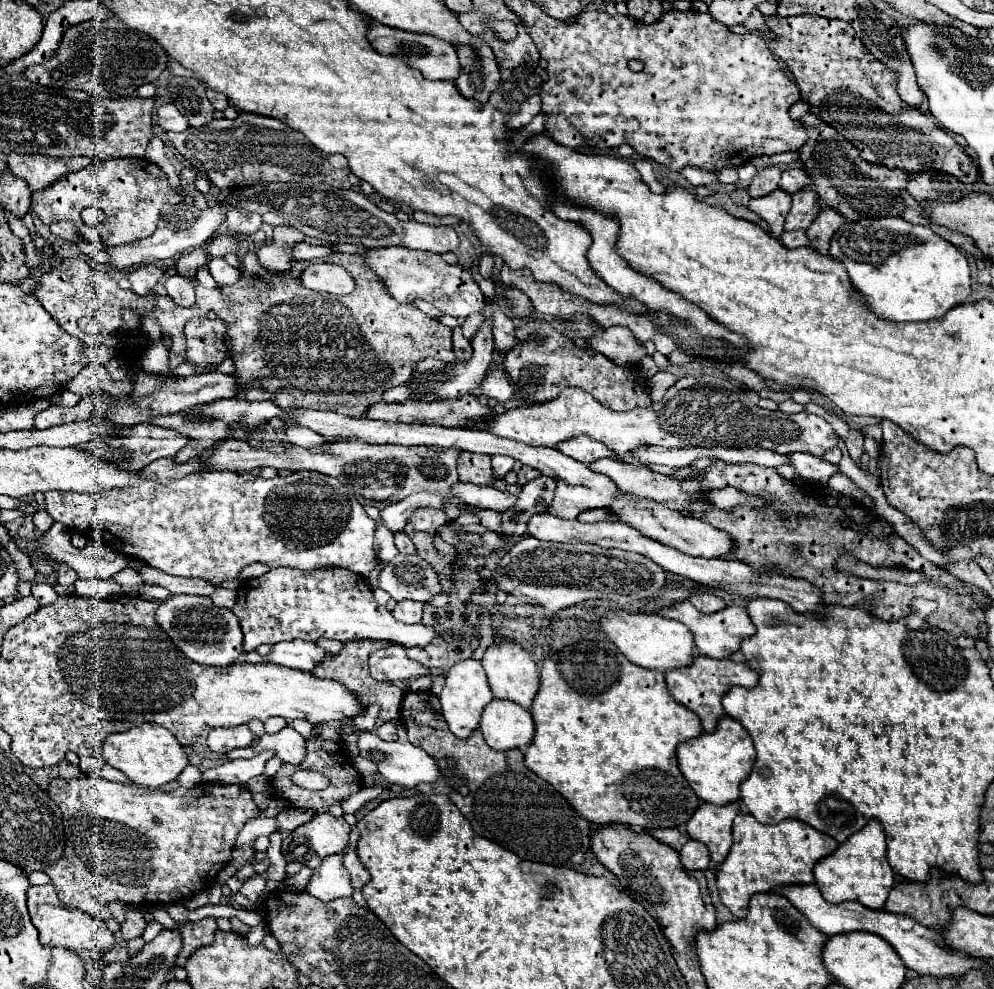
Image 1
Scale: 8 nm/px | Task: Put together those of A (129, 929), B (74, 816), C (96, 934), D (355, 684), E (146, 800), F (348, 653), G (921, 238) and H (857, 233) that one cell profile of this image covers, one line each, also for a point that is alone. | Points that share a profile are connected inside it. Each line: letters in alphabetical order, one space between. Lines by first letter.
A
B E
C
D F
G H

